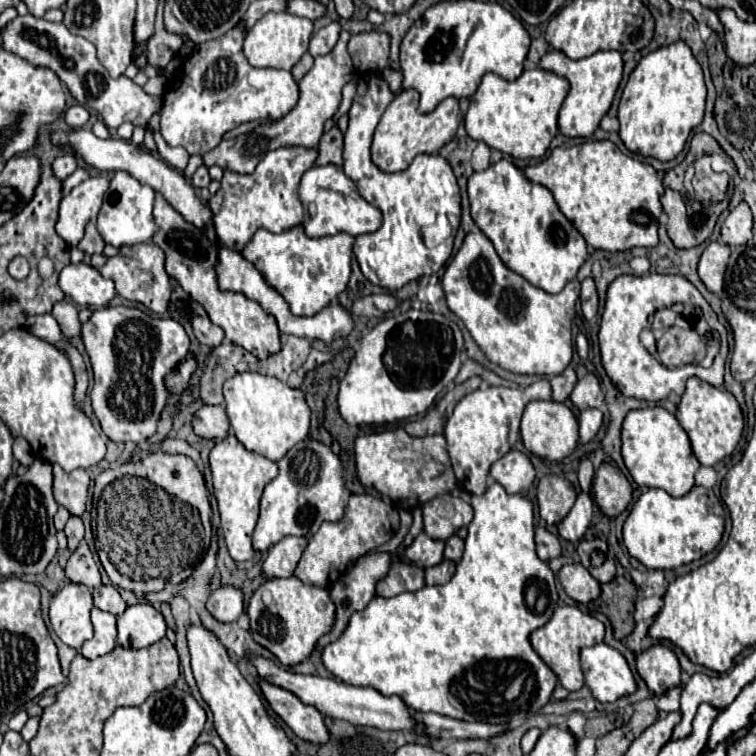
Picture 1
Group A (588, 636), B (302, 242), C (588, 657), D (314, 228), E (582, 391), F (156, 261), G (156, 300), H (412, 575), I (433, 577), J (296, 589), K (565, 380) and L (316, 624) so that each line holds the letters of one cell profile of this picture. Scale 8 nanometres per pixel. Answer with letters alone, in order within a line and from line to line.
A
B
C
D
E
F G
H
I
J L
K

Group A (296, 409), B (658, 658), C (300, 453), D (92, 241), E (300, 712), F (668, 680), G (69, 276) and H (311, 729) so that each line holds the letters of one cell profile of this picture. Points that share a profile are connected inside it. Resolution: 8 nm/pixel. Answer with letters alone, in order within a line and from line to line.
A
B F
C
D
E H
G

